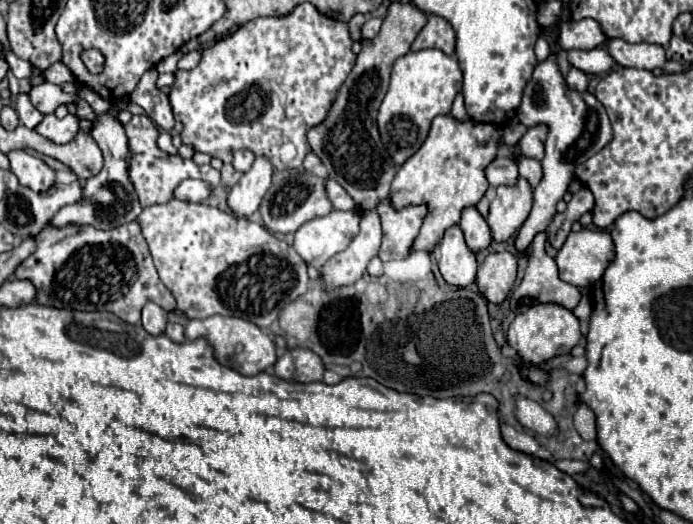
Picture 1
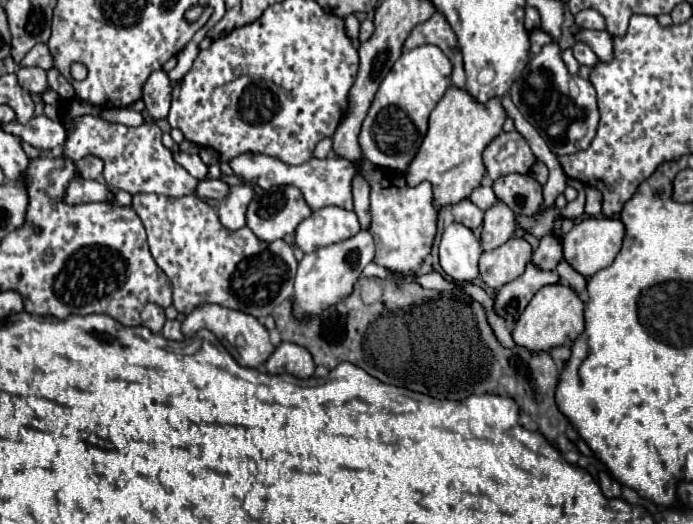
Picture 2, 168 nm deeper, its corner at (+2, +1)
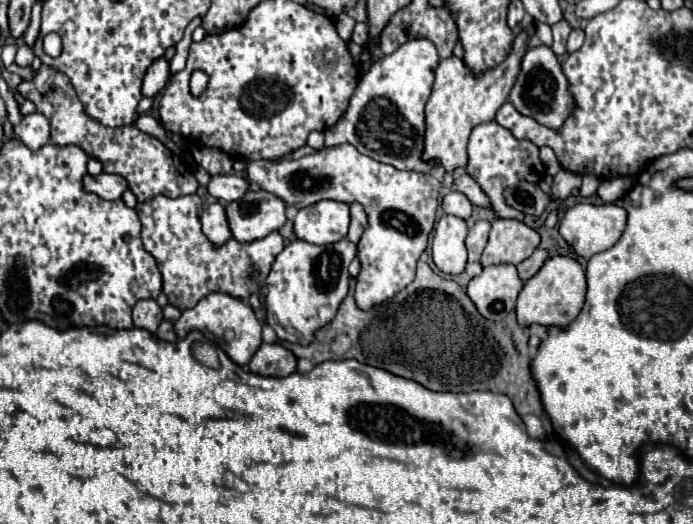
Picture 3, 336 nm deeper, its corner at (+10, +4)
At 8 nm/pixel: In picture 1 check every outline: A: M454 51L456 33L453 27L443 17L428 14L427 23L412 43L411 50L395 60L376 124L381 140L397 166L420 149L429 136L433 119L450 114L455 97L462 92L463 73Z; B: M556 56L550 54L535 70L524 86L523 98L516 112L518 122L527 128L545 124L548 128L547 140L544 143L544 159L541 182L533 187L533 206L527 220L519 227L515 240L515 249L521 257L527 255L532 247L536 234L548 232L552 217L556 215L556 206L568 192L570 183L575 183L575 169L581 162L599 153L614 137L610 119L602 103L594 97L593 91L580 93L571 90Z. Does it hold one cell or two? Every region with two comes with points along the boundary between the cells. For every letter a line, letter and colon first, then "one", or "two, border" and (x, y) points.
A: two, border (411, 50), (433, 47), (440, 48), (445, 53), (453, 55)
B: one

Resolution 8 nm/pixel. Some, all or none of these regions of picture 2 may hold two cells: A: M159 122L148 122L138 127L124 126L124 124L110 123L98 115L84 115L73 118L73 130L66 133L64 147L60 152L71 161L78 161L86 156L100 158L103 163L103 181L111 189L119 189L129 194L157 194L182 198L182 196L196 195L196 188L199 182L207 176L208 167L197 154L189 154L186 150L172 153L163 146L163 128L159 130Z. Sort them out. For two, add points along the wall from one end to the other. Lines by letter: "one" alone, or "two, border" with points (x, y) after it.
A: two, border (173, 153), (172, 157), (200, 180)

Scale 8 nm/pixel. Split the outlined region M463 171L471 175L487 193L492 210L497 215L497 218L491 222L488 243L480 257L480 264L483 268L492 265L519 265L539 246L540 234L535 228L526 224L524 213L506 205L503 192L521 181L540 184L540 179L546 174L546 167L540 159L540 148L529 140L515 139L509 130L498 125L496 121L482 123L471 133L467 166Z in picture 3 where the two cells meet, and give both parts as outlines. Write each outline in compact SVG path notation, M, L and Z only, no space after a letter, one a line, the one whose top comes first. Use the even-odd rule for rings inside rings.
M489 121L477 125L473 129L468 143L467 166L463 171L471 175L481 189L487 193L497 218L516 219L516 221L524 222L526 215L514 207L506 205L503 192L521 181L540 184L540 179L546 174L546 167L540 159L540 148L537 148L529 140L515 139L505 127L498 125L496 121Z
M496 218L491 222L488 243L480 257L482 267L519 265L539 246L540 234L526 222Z

